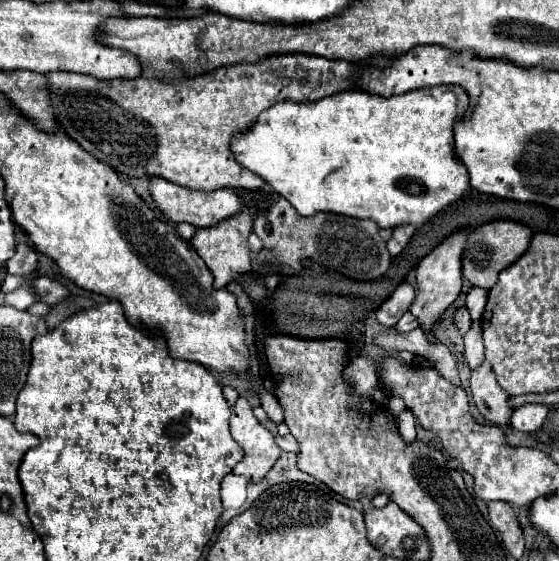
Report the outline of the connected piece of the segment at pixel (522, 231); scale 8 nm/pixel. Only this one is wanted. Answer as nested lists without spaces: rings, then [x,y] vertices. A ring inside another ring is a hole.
[[[495,220],[479,226],[475,234],[471,234],[467,240],[467,248],[463,254],[463,276],[473,286],[491,290],[491,286],[495,286],[497,282],[499,272],[511,266],[513,262],[517,262],[519,256],[529,250],[531,238],[533,238],[531,230],[525,224],[519,224],[515,220]]]

